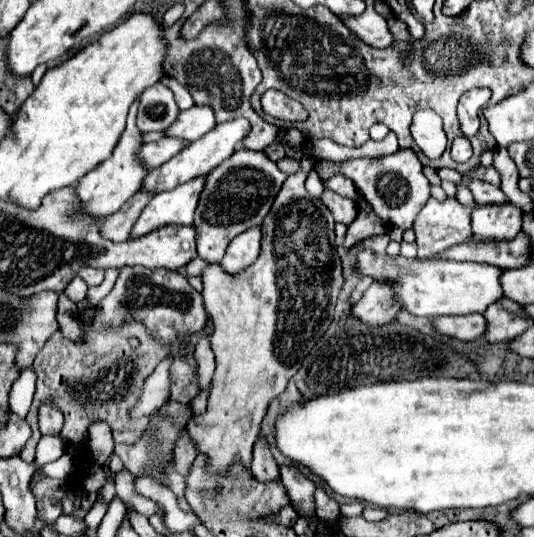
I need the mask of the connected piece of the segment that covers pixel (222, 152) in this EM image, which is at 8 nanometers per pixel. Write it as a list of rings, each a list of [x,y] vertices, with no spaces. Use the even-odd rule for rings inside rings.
[[[236,118],[236,120],[228,120],[228,122],[218,124],[208,134],[204,134],[202,138],[198,138],[196,142],[192,142],[190,146],[186,146],[172,160],[168,160],[164,166],[160,166],[156,170],[150,170],[148,176],[144,178],[146,190],[158,194],[160,190],[172,190],[176,184],[188,182],[188,180],[196,178],[196,176],[210,174],[210,170],[214,170],[216,166],[220,166],[224,160],[228,160],[236,152],[238,144],[248,136],[248,132],[250,132],[250,122],[246,118]]]

